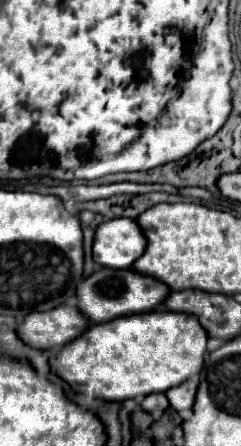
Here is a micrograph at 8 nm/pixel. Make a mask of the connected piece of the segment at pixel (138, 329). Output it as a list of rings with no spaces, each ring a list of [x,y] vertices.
[[[153,310],[143,314],[121,316],[109,320],[105,324],[93,324],[83,336],[67,344],[55,358],[51,366],[55,366],[57,374],[75,386],[81,394],[89,398],[101,400],[127,400],[135,396],[147,396],[153,392],[167,392],[169,388],[179,386],[189,376],[197,374],[203,366],[203,358],[207,352],[207,332],[191,314],[171,312],[171,310]]]

